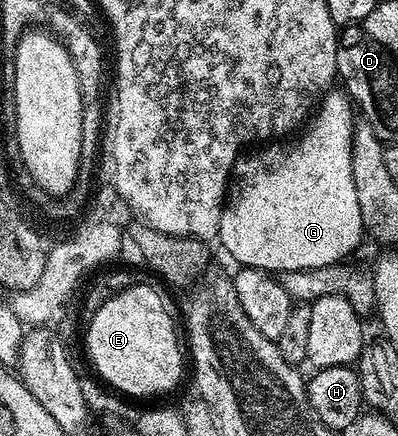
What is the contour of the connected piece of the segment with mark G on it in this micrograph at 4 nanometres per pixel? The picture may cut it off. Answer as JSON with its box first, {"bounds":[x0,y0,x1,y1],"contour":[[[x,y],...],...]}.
{"bounds":[217,90,365,274],"contour":[[[331,90],[317,105],[298,144],[270,142],[263,147],[266,148],[263,152],[250,150],[239,156],[232,171],[226,203],[222,206],[217,239],[217,243],[222,244],[223,250],[235,260],[235,265],[281,274],[292,270],[323,268],[329,264],[343,263],[351,257],[349,255],[364,240],[365,235],[356,186],[352,179],[355,123],[356,108],[350,97],[345,91]]]}

